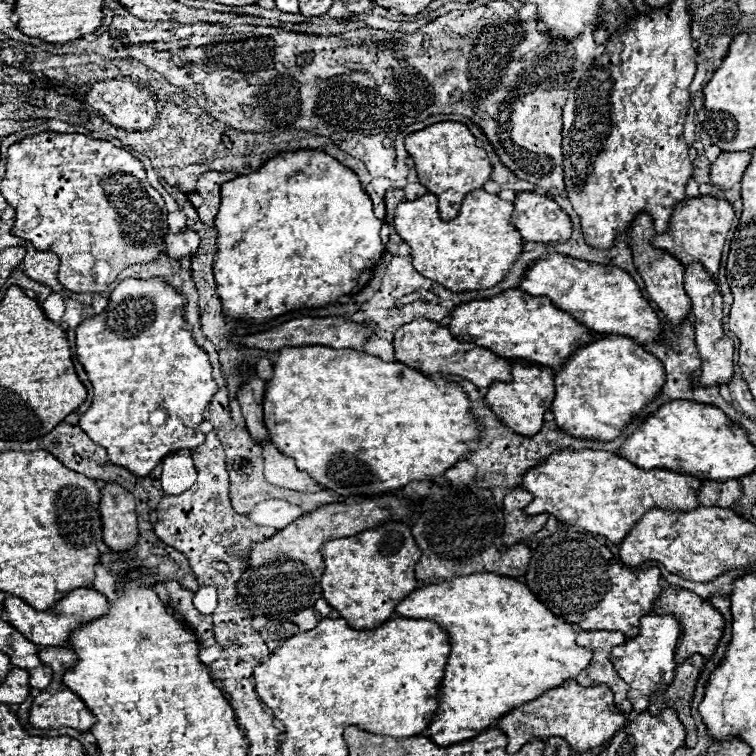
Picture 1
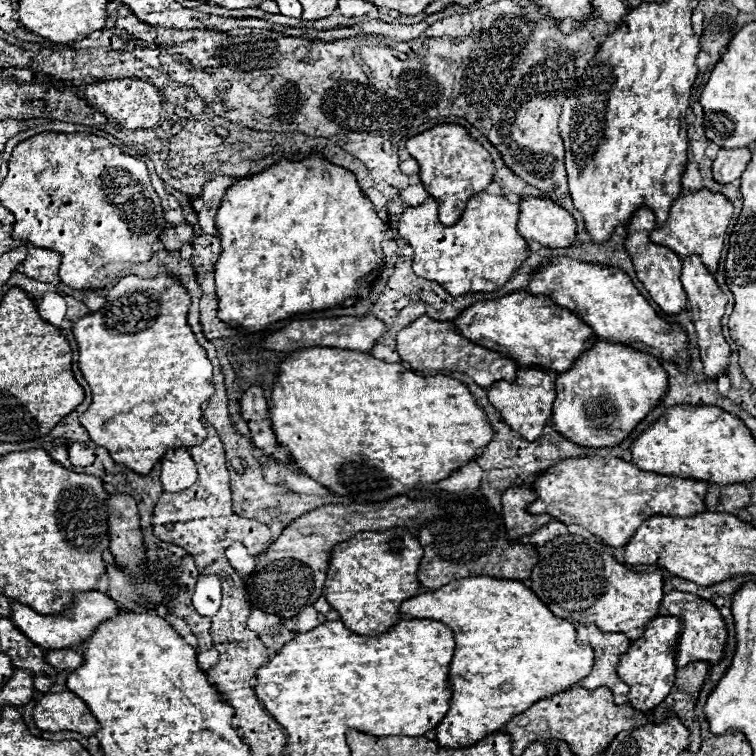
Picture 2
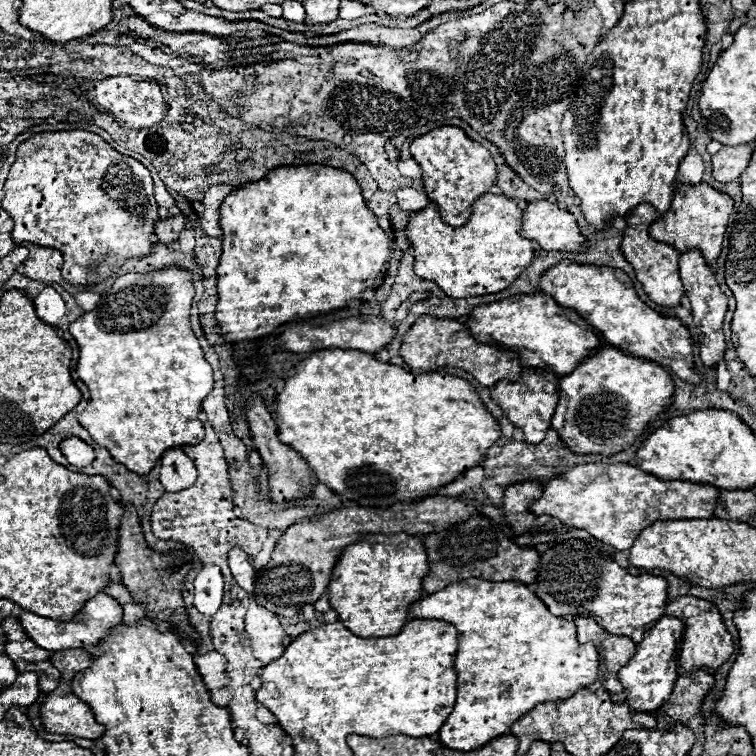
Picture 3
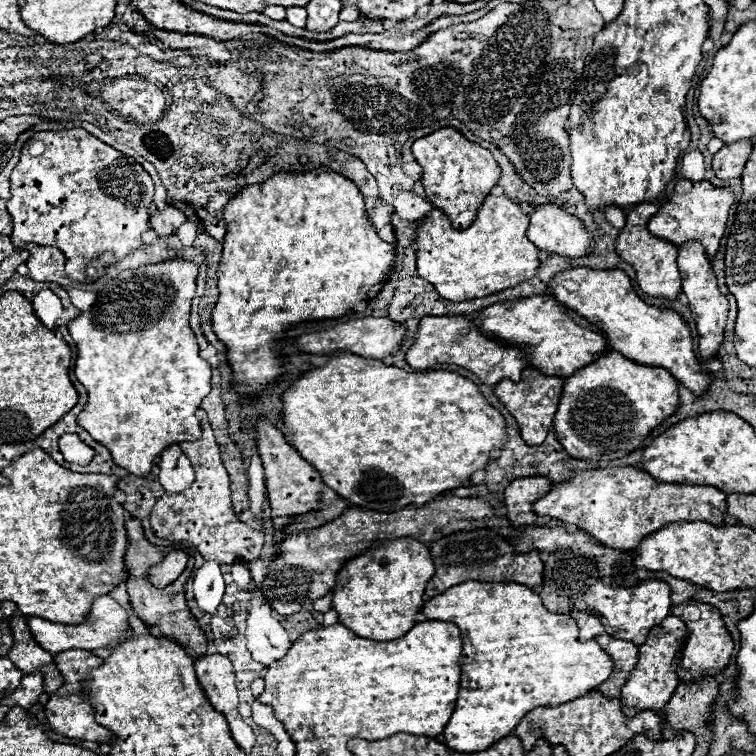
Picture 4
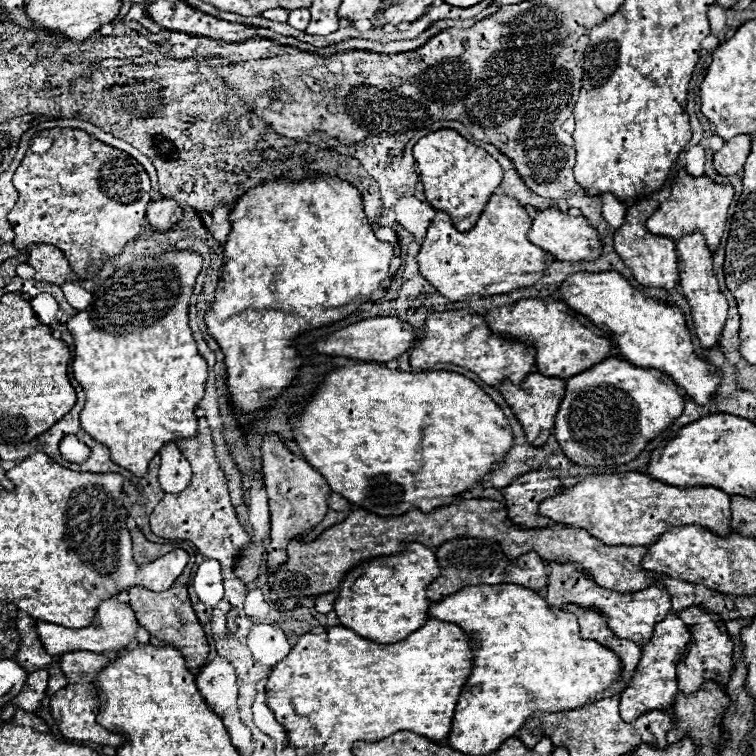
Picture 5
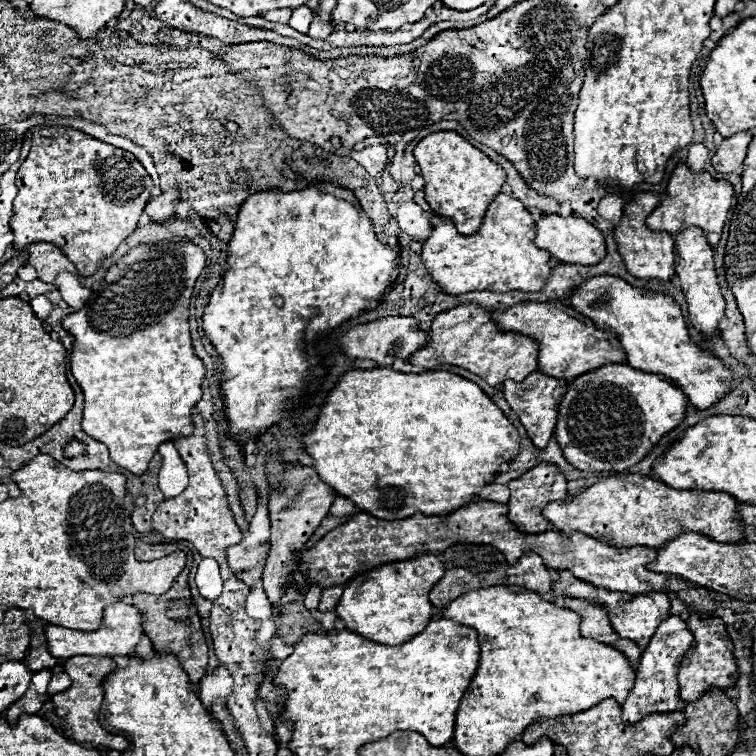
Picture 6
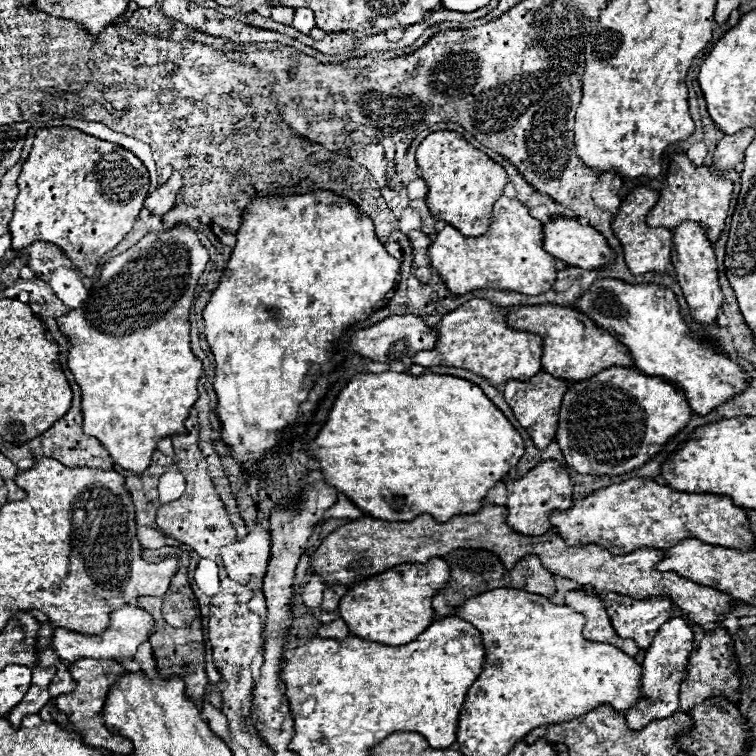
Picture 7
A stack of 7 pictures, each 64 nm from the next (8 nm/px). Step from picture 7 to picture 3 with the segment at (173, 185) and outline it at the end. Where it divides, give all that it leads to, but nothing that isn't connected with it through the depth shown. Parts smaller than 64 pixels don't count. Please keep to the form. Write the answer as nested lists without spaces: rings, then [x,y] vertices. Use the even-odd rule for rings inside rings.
[[[172,216],[172,218],[168,218],[168,220],[156,222],[156,236],[158,236],[158,242],[174,244],[176,240],[180,240],[180,234],[184,232],[186,222],[188,222],[188,220],[186,220],[184,216]]]

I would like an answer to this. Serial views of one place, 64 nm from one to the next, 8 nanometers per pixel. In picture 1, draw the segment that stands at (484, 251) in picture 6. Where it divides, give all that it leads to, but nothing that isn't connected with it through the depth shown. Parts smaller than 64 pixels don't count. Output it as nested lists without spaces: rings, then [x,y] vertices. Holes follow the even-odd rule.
[[[480,188],[468,192],[456,218],[442,220],[438,198],[426,192],[416,200],[406,200],[396,206],[394,228],[410,244],[414,268],[422,276],[444,284],[444,288],[452,288],[452,292],[486,290],[508,274],[522,248],[522,236],[510,224],[512,208],[512,202],[500,200],[498,194],[488,194]]]

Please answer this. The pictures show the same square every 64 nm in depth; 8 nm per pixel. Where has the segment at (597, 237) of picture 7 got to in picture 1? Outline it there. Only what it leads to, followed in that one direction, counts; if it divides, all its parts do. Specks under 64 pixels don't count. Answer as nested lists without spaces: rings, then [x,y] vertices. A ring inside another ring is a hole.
[[[534,192],[516,194],[510,222],[528,242],[566,242],[572,234],[570,216],[552,198]]]

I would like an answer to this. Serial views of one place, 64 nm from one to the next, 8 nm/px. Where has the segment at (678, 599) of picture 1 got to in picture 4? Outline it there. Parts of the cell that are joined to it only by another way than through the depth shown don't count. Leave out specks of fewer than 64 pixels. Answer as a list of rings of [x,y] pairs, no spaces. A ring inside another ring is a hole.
[[[688,600],[688,602],[680,602],[676,606],[670,608],[670,614],[674,616],[682,616],[684,606],[688,604],[698,604],[702,610],[702,620],[694,620],[694,622],[686,622],[688,628],[688,638],[684,642],[684,650],[682,650],[682,658],[680,658],[680,680],[696,680],[700,676],[718,676],[730,662],[732,650],[734,650],[734,642],[722,622],[722,614],[718,612],[718,608],[708,606],[708,604],[700,604],[696,600]]]

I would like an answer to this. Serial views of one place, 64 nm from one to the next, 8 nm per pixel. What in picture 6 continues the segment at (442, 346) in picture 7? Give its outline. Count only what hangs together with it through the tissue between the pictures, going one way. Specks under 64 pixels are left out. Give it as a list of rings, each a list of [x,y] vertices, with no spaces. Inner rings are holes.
[[[462,304],[452,310],[440,312],[432,320],[428,344],[410,356],[410,364],[418,364],[426,370],[438,364],[460,366],[482,376],[482,380],[486,380],[490,386],[502,384],[504,380],[522,382],[538,368],[538,344],[536,340],[522,334],[502,334],[492,324],[490,310],[484,310],[478,304]]]

